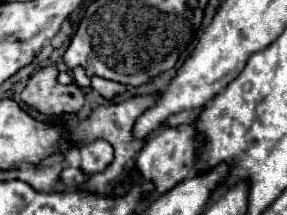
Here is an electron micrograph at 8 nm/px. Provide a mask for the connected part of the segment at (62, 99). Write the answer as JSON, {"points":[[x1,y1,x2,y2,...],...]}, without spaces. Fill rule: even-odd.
{"points":[[54,66,42,68,36,74,30,76,28,84,22,90,22,100,50,116,60,116,60,114,72,114,82,108,84,104,84,94,76,84,62,86,58,84,58,70]]}

